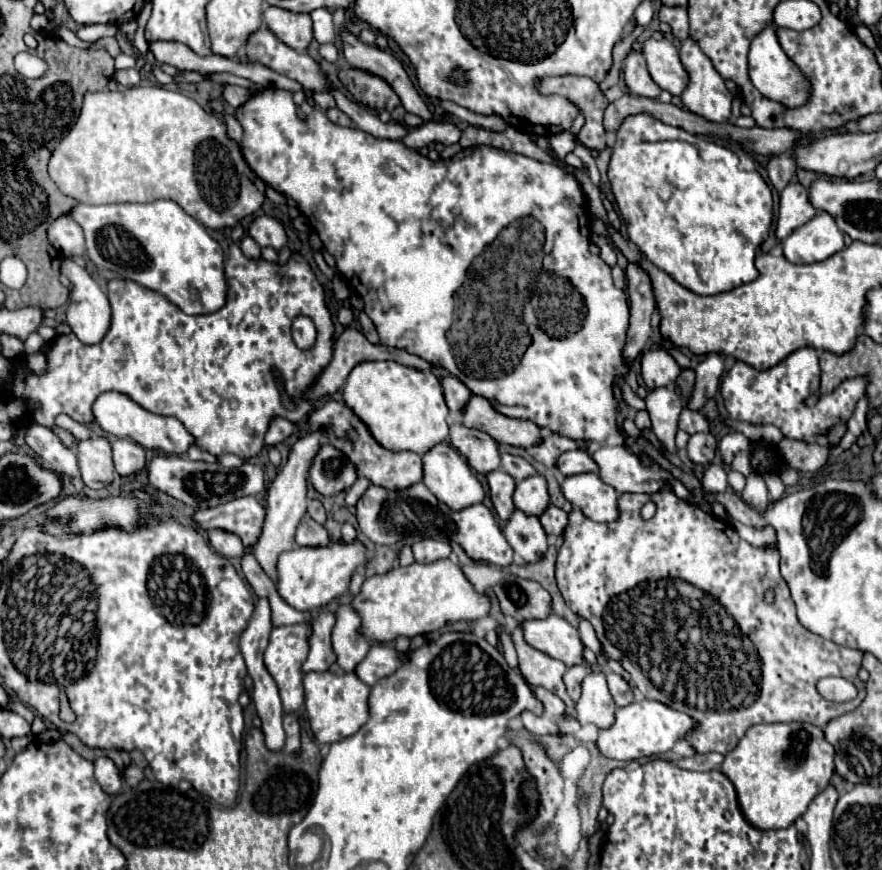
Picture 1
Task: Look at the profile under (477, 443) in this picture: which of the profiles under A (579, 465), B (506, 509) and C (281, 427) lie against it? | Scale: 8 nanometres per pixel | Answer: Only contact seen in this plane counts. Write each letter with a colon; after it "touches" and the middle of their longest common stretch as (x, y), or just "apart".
A: apart
B: touches (492, 470)
C: apart

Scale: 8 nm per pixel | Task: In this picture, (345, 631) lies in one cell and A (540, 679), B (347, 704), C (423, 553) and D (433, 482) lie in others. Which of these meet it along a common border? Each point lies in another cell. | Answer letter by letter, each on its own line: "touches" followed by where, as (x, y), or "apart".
A: apart
B: touches (347, 672)
C: apart
D: apart

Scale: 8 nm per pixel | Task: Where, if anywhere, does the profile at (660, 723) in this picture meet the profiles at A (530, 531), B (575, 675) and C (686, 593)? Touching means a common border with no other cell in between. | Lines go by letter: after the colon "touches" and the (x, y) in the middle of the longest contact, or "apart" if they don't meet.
A: apart
B: apart
C: touches (675, 709)

